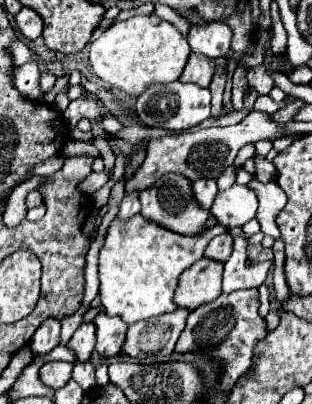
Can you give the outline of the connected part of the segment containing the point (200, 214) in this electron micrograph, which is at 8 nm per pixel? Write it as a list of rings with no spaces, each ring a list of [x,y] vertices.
[[[168,173],[164,177],[160,177],[154,185],[150,185],[148,189],[142,191],[140,195],[142,201],[142,215],[158,225],[164,225],[166,229],[172,229],[180,235],[200,235],[204,233],[206,221],[212,217],[212,213],[208,209],[202,209],[198,205],[198,201],[194,199],[192,193],[192,181],[184,175],[176,175],[176,173]]]

